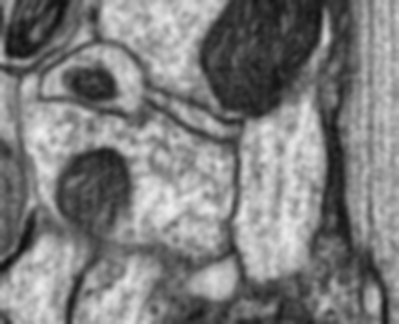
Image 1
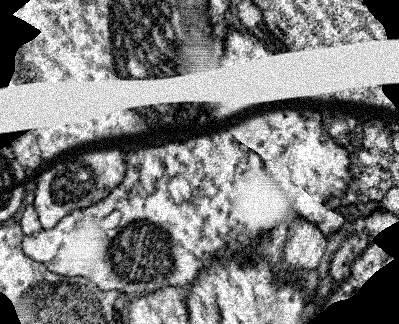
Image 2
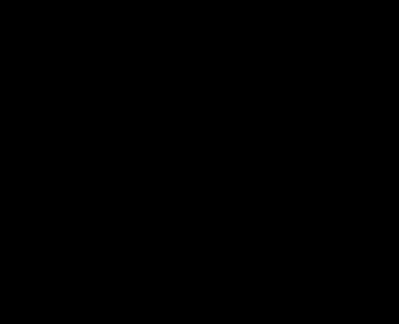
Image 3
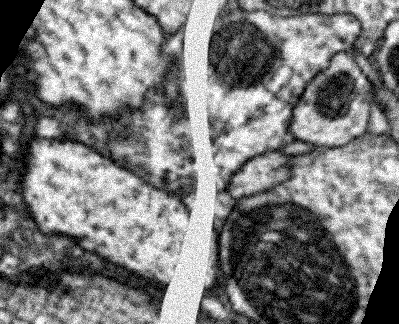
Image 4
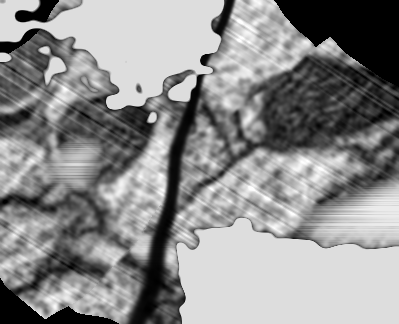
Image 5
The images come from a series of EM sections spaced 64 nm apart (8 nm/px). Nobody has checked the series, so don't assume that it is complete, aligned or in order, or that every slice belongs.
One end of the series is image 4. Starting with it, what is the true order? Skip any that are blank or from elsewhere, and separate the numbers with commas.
4, 2, 1, 5

